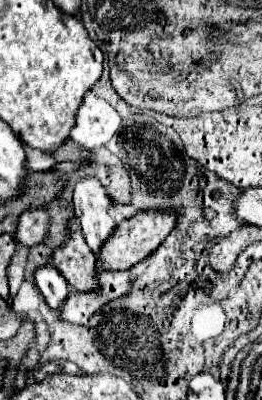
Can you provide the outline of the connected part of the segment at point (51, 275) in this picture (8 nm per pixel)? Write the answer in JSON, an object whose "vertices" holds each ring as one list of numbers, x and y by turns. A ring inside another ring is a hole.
{"vertices":[[43,266,35,272,35,284,39,292,43,294,47,306,55,312,61,310,63,302,69,298,67,282,65,278,55,270,55,266]]}

